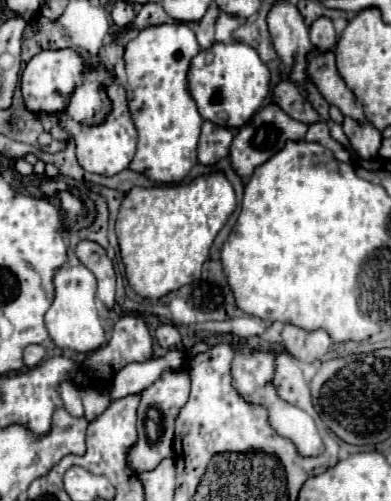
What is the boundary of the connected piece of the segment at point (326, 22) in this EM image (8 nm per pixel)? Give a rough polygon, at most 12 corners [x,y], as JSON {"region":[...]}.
{"region":[[331,18],[309,26],[311,44],[325,52],[337,44]]}

